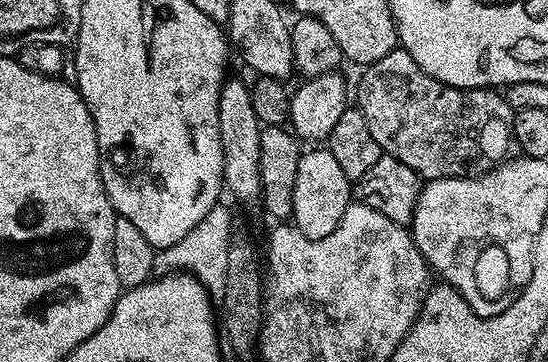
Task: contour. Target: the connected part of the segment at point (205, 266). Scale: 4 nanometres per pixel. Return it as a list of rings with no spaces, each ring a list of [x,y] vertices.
[[[218,202],[206,213],[204,219],[184,239],[167,249],[156,251],[154,268],[158,275],[182,272],[194,275],[212,299],[222,299],[225,290],[226,266],[229,261],[229,244],[235,232],[233,220],[224,203]]]

